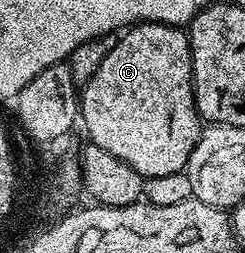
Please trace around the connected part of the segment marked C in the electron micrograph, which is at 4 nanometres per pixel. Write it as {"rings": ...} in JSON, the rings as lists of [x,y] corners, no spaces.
{"rings":[[[141,23],[124,30],[114,40],[109,57],[101,61],[97,73],[82,88],[81,123],[87,126],[88,140],[94,146],[113,153],[141,176],[152,179],[183,171],[201,134],[201,116],[195,108],[195,85],[191,82],[188,32],[168,23]]]}

